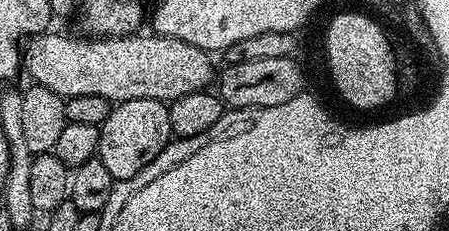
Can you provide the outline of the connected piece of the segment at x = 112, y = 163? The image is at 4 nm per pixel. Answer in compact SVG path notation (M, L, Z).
M150 98L127 100L121 104L112 104L106 122L100 125L96 154L102 166L110 170L113 181L125 180L134 178L134 174L138 174L138 170L142 170L146 162L151 162L171 139L173 139L173 134L170 114L165 101Z

